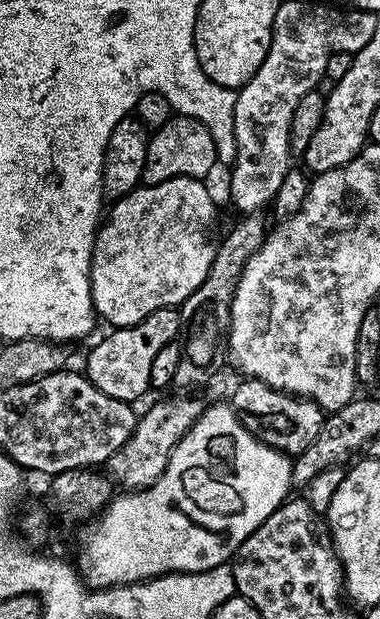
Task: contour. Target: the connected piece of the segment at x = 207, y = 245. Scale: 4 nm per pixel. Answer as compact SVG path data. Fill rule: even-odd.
M170 178L161 184L152 186L140 184L135 187L132 194L124 194L114 203L115 207L106 215L105 221L100 225L99 232L95 236L95 251L91 254L91 302L95 305L95 313L100 319L108 322L108 327L135 326L141 320L145 320L153 312L169 310L182 306L185 299L193 296L197 288L201 288L201 280L209 276L209 268L213 268L213 260L219 251L221 241L221 229L219 230L219 210L215 207L215 198L207 191L206 181L197 178Z

